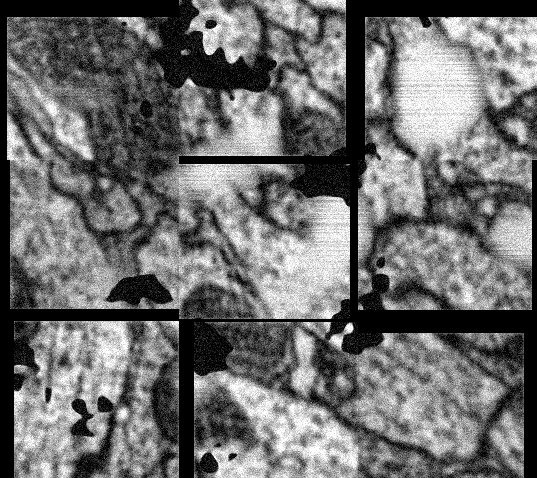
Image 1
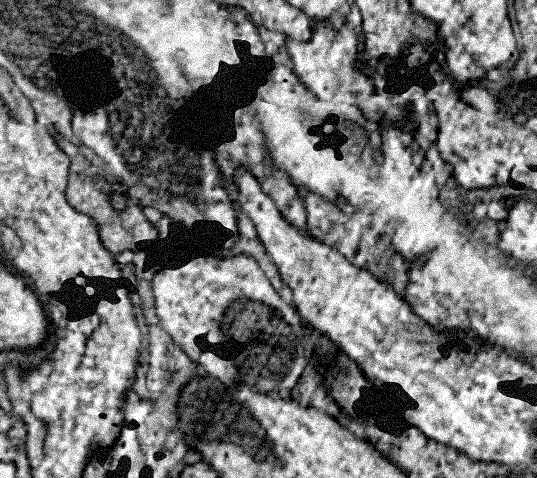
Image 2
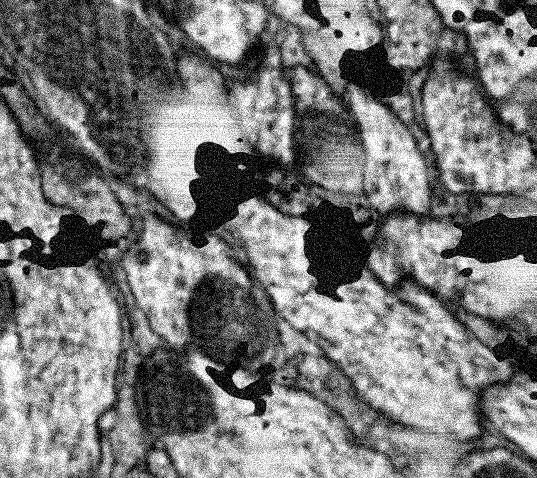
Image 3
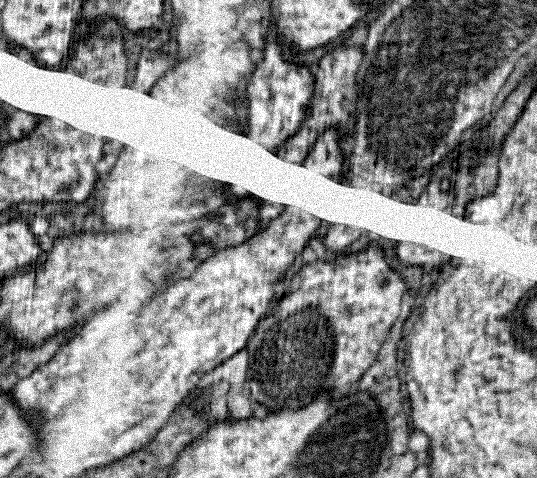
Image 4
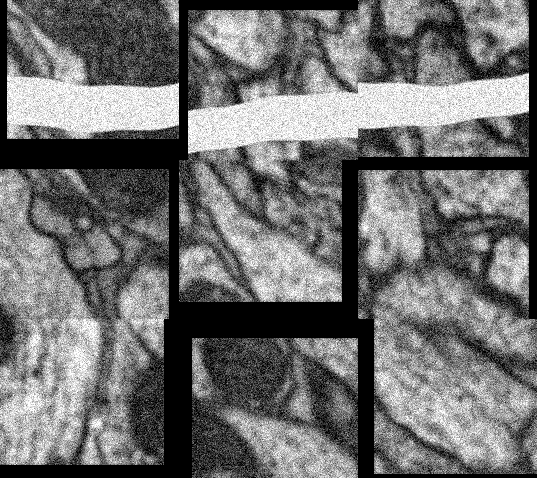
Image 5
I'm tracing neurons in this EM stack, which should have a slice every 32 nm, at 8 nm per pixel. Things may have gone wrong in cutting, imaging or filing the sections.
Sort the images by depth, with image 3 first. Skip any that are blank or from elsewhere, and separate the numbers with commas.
3, 4, 1, 5, 2

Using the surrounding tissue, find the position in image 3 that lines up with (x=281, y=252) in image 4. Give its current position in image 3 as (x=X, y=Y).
(x=246, y=227)

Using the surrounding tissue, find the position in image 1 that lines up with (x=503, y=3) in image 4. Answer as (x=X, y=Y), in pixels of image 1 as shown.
(x=42, y=28)

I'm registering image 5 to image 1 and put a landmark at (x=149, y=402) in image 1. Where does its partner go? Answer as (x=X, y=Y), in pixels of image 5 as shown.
(x=122, y=412)

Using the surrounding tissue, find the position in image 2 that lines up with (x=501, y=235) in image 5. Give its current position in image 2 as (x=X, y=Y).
(x=519, y=203)

